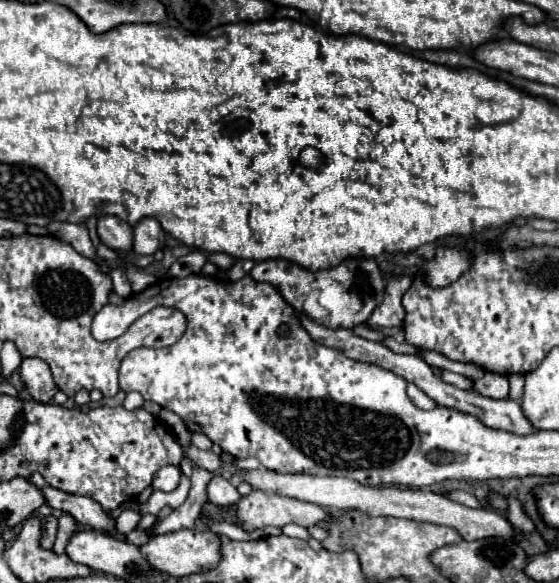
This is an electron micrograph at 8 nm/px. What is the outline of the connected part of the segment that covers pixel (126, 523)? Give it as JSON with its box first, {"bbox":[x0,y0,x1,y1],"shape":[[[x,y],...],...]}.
{"bbox":[117,510,142,536],"shape":[[[125,510],[117,518],[117,532],[126,536],[137,526],[142,514],[134,510]]]}

